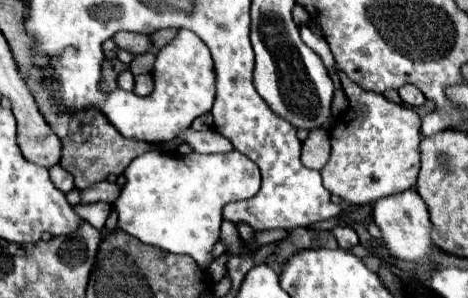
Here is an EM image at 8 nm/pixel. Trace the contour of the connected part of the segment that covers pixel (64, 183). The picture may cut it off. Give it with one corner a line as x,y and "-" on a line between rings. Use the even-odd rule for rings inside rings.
61,165
49,167
49,175
51,175
51,183
53,183
59,191
63,191
63,193
69,193
69,191
75,187
75,185
73,185
73,175
67,173

